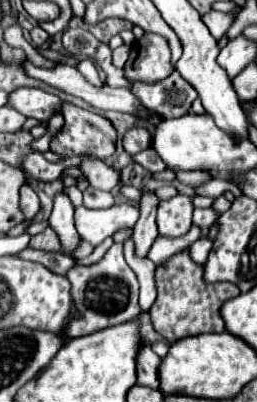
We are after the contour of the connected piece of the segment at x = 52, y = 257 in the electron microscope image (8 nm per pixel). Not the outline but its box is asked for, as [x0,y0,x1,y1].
[20,247,74,275]

